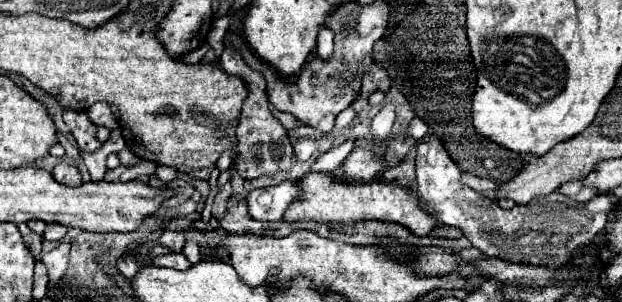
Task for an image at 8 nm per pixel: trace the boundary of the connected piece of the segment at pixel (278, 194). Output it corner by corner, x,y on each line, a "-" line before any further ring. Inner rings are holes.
290,180
268,188
256,188
246,196
250,216
268,222
284,220
284,212
296,198
300,198
300,184

